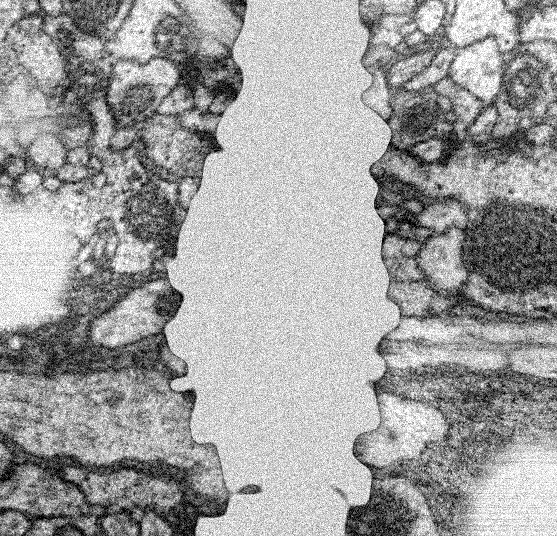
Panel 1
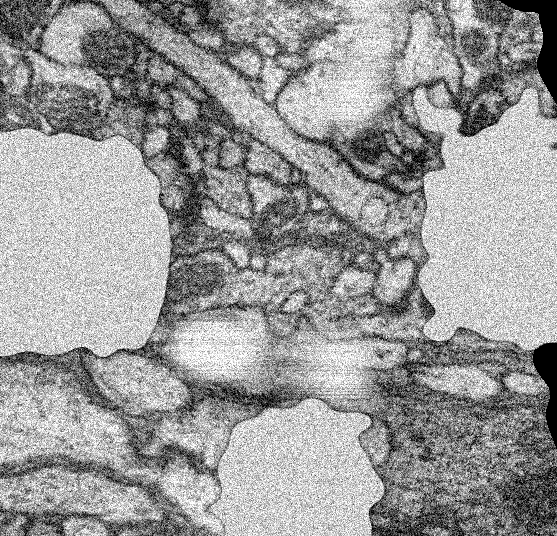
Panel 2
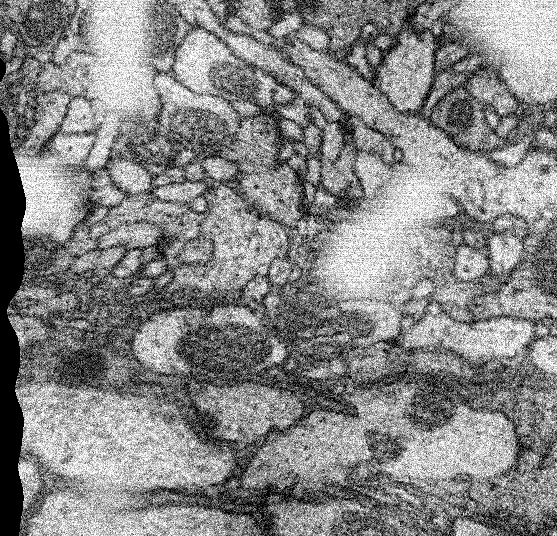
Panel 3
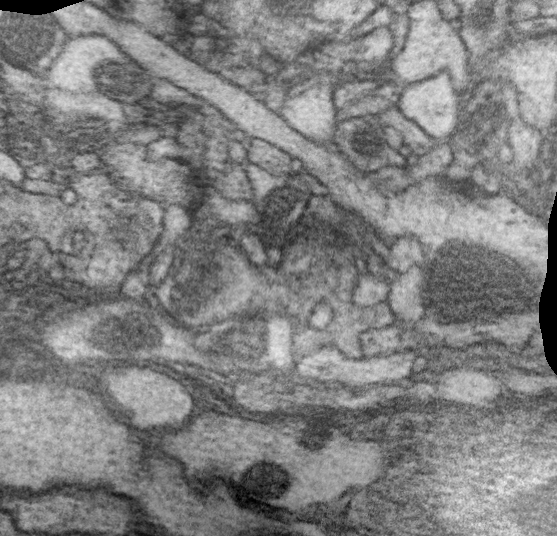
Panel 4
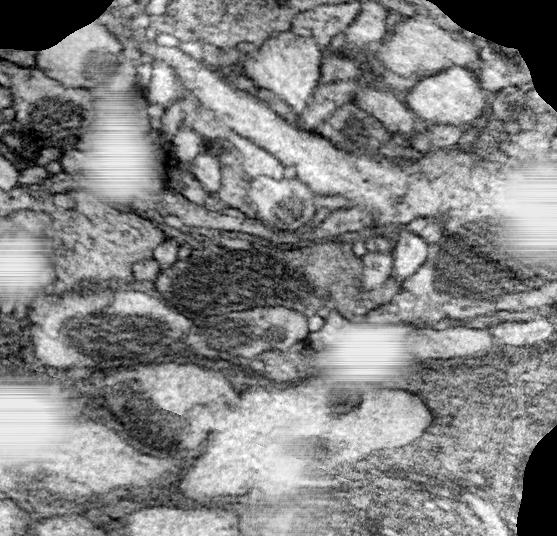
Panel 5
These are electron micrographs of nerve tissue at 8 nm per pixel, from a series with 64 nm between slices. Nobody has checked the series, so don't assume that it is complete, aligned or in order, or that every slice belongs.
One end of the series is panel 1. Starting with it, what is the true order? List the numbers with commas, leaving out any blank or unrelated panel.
1, 4, 2, 3, 5

